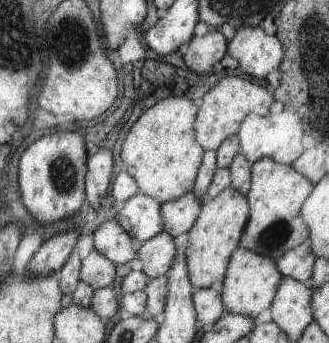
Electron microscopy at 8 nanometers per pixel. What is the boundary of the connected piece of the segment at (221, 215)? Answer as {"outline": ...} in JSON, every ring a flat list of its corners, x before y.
{"outline":[[233,187,223,191,213,201,205,201,201,217,191,229,189,243,187,243,187,261,191,269,191,283,195,285,195,289,201,291,201,289,213,289,223,285,231,265,231,257,237,253,239,247,243,247,241,241,243,235,247,233,249,221,251,221,249,197]]}

